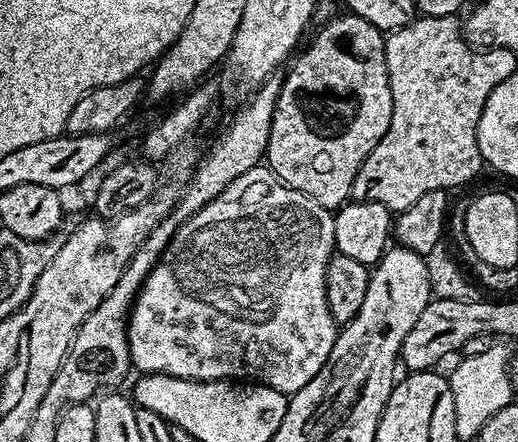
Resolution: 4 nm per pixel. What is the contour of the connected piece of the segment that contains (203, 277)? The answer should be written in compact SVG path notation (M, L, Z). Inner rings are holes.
M258 166L247 170L227 190L220 192L203 210L199 210L189 221L181 226L166 246L165 253L146 278L145 285L137 293L129 314L129 363L138 373L167 374L184 380L236 380L266 384L275 390L292 394L303 390L315 374L327 362L337 341L339 325L333 321L327 306L325 275L329 259L335 254L334 213L319 202L305 196L299 190L289 188L268 166Z

